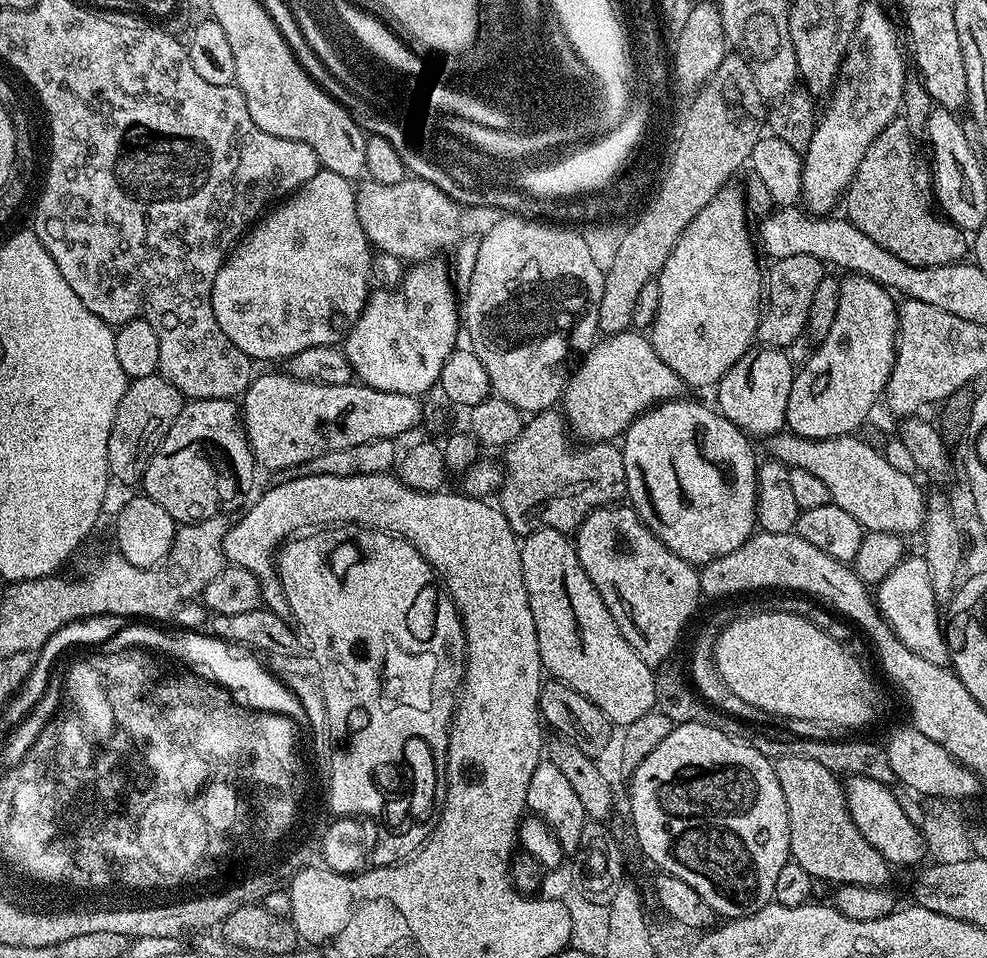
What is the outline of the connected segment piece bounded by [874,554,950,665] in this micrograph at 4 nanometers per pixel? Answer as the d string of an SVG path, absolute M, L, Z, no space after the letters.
M909 555L900 564L886 574L886 578L874 592L874 599L884 615L884 620L891 626L893 634L906 645L911 652L926 658L926 662L947 665L948 642L942 627L942 612L938 607L934 588L931 586L930 570L923 555Z

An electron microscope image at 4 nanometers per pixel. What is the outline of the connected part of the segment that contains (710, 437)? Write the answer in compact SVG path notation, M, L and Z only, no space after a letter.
M677 398L667 400L664 404L657 404L656 407L648 409L644 415L638 417L629 426L628 431L622 437L622 451L624 454L624 465L626 466L626 482L628 490L627 499L630 506L640 515L644 525L648 527L674 554L680 558L686 558L686 562L697 566L703 566L711 562L714 558L722 558L722 554L730 554L742 546L757 531L756 523L756 470L758 459L752 453L753 441L745 433L740 431L738 426L734 426L715 407L707 408L704 404L699 404L696 400L689 398Z

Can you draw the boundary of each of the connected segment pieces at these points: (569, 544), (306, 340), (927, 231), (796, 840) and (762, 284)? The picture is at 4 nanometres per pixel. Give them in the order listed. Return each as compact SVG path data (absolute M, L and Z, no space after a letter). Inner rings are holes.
M539 528L537 532L532 532L530 535L523 537L520 546L520 557L522 558L522 578L526 582L526 594L530 598L530 614L534 614L534 630L538 630L538 654L540 655L543 671L551 679L560 680L566 686L578 690L578 694L582 694L582 698L590 698L590 702L594 702L594 706L598 706L598 710L602 710L613 725L623 726L629 724L637 718L642 718L642 714L653 711L656 708L656 678L653 665L642 662L642 658L634 650L634 646L630 646L630 642L626 642L622 630L618 630L618 622L614 622L606 602L602 602L594 582L590 582L586 570L582 570L582 562L578 562L575 543L563 532L553 528Z
M318 171L314 174L314 178L301 184L295 192L281 199L271 210L265 211L260 219L240 237L236 247L228 253L224 265L214 278L212 287L214 318L218 318L218 326L222 326L222 334L226 334L226 338L230 338L230 342L234 342L234 346L238 346L238 350L242 350L242 354L246 354L253 362L260 362L260 360L287 362L294 354L302 354L302 350L310 350L310 346L339 345L348 335L349 330L356 325L362 310L368 305L370 289L374 284L371 272L373 253L374 249L362 230L362 222L358 222L356 188L353 181L338 173Z
M903 118L892 120L890 126L878 134L870 150L862 154L862 162L848 183L842 200L843 207L848 207L846 218L858 226L862 234L874 238L882 250L890 250L894 258L902 258L902 262L915 268L933 268L963 261L970 252L965 233L949 226L935 211L932 213L920 197L923 195L922 189L916 185L916 144L912 139L914 133Z
M787 754L775 761L774 767L778 786L782 786L782 798L786 798L791 861L804 868L818 882L832 882L834 886L848 884L885 887L892 871L890 864L854 824L847 806L845 785L836 773L814 762L814 758Z
M725 186L698 210L694 222L686 226L682 238L670 250L670 258L662 266L658 281L661 297L658 298L657 316L650 329L650 339L658 358L684 380L685 385L708 388L719 384L720 379L753 347L756 327L762 311L762 293L766 288L766 276L760 272L760 260L754 232L748 229L750 213L739 187Z

